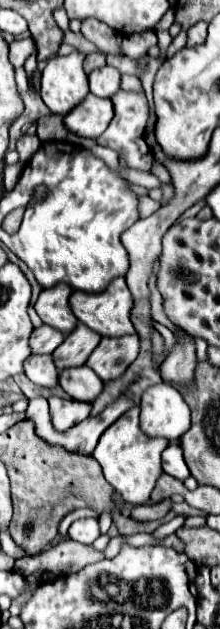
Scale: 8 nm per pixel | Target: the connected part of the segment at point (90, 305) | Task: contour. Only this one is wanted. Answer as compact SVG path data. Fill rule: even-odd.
M115 278L103 292L89 294L75 290L69 298L71 310L91 330L101 336L125 336L133 334L131 322L131 292L125 278Z

